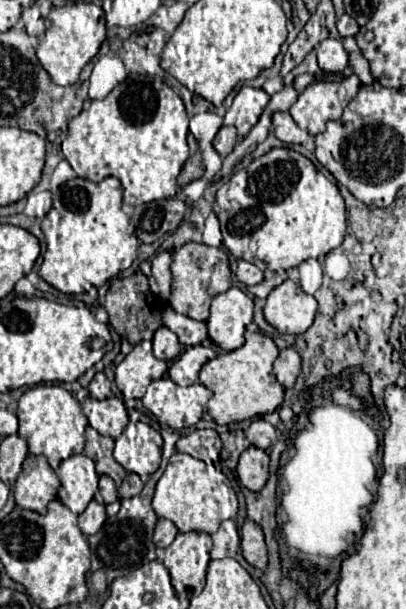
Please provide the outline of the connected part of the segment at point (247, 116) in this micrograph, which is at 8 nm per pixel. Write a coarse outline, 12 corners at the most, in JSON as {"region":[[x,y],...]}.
{"region":[[242,86],[224,116],[246,136],[270,98],[262,88]]}

